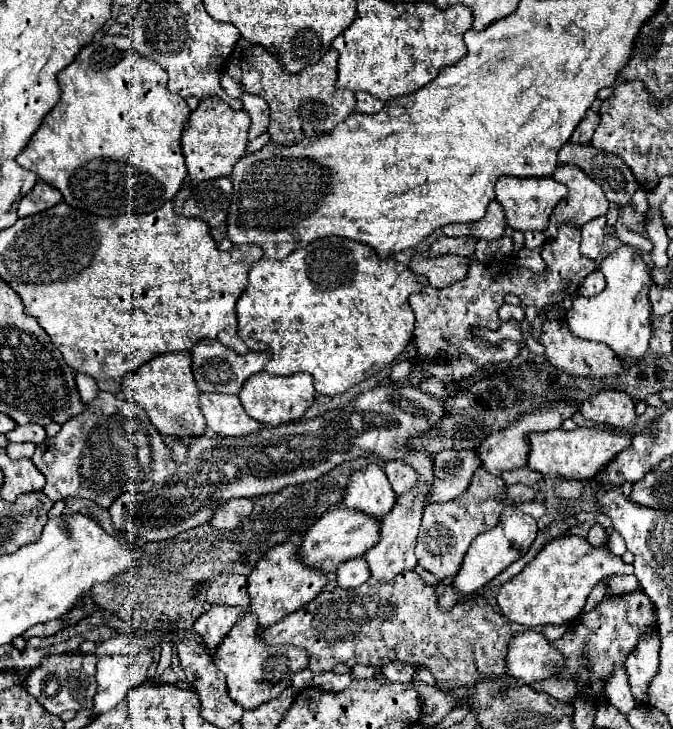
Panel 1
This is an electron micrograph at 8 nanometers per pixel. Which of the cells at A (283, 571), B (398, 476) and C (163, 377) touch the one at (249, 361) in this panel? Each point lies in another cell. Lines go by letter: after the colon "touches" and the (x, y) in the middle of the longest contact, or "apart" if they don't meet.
A: apart
B: apart
C: touches (193, 373)

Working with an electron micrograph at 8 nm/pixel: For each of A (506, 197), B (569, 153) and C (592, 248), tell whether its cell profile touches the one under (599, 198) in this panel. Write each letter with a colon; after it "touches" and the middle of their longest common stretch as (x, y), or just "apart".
A: touches (562, 198)
B: touches (588, 176)
C: touches (592, 218)

